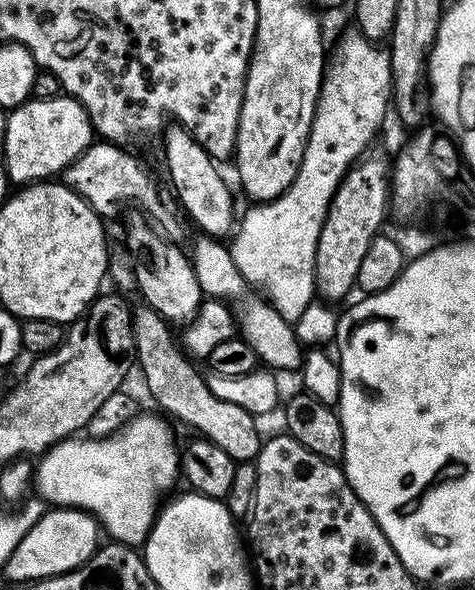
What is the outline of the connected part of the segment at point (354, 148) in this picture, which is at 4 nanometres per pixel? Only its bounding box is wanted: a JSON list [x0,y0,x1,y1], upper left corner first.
[228,30,392,323]

